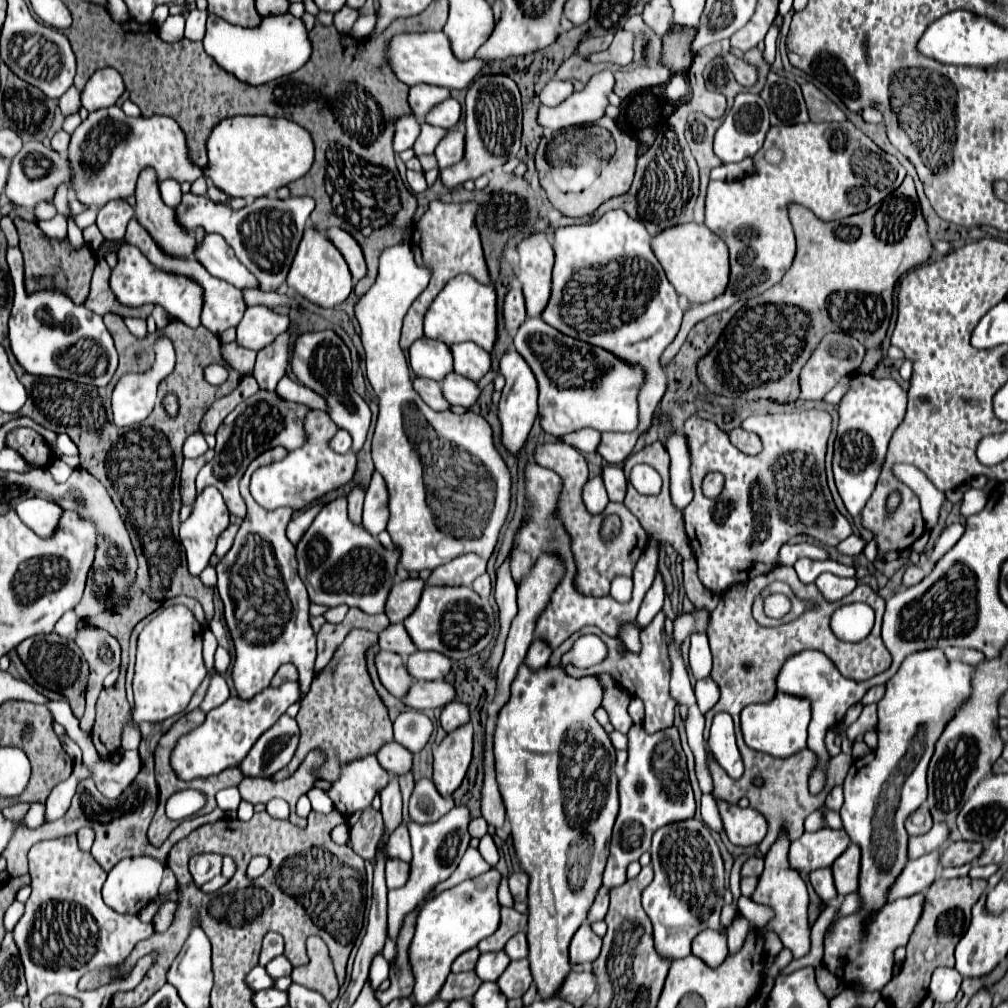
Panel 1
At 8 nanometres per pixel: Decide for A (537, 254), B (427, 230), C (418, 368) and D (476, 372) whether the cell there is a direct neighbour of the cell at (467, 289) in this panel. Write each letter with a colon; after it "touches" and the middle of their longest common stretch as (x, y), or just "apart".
A: apart
B: touches (442, 287)
C: touches (436, 340)
D: touches (472, 342)

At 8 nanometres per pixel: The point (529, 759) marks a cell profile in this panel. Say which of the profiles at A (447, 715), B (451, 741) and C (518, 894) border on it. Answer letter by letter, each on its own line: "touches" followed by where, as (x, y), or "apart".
A: apart
B: apart
C: touches (527, 884)

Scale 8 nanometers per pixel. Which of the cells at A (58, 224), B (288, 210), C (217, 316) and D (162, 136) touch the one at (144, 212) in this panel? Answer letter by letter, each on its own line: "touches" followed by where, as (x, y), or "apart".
A: apart
B: touches (179, 224)
C: touches (157, 246)
D: touches (140, 173)

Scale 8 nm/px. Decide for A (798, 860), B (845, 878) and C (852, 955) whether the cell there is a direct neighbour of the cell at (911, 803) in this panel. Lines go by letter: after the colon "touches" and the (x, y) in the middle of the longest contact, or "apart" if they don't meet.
A: touches (847, 835)
B: touches (859, 865)
C: touches (875, 914)

